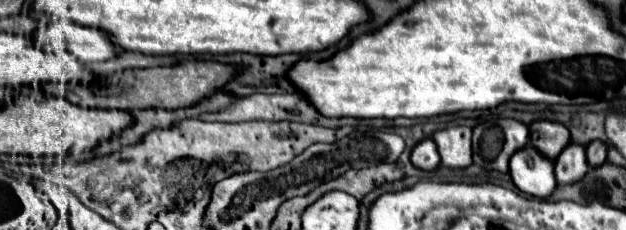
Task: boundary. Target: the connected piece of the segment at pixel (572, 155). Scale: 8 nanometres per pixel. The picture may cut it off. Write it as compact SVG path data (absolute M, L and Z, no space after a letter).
M570 142L564 152L554 162L554 174L558 184L576 184L588 172L586 164L586 148L580 144Z

